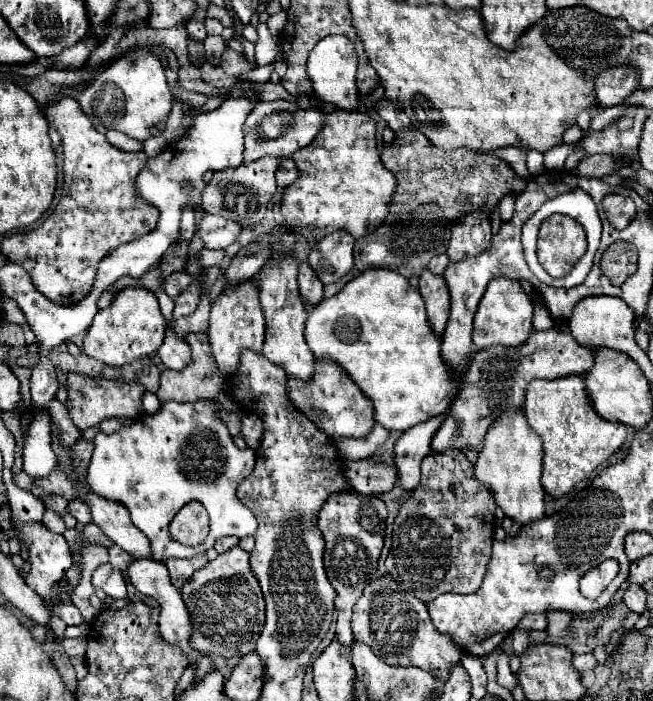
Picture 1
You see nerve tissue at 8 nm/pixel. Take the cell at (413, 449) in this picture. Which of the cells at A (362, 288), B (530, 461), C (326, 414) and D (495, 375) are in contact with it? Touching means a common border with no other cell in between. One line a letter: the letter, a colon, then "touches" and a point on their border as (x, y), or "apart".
A: touches (423, 421)
B: apart
C: apart
D: touches (435, 432)

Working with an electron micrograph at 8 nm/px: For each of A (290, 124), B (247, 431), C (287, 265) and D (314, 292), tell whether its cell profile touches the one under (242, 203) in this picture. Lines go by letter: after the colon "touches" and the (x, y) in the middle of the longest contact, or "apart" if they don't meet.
A: touches (263, 156)
B: apart
C: apart
D: apart

